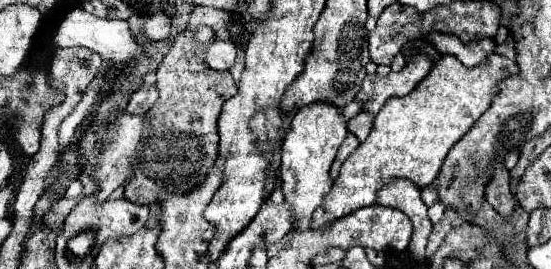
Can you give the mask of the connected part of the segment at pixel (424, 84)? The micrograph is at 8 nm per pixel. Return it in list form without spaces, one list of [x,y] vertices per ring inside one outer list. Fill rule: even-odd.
[[[444,54],[430,74],[406,96],[390,98],[374,118],[374,126],[356,152],[342,164],[340,176],[312,216],[312,226],[322,228],[358,208],[376,202],[376,192],[394,178],[408,178],[418,188],[432,184],[448,150],[472,128],[488,110],[500,82],[518,74],[518,64],[500,54],[492,54],[478,66],[466,68],[456,56]]]

